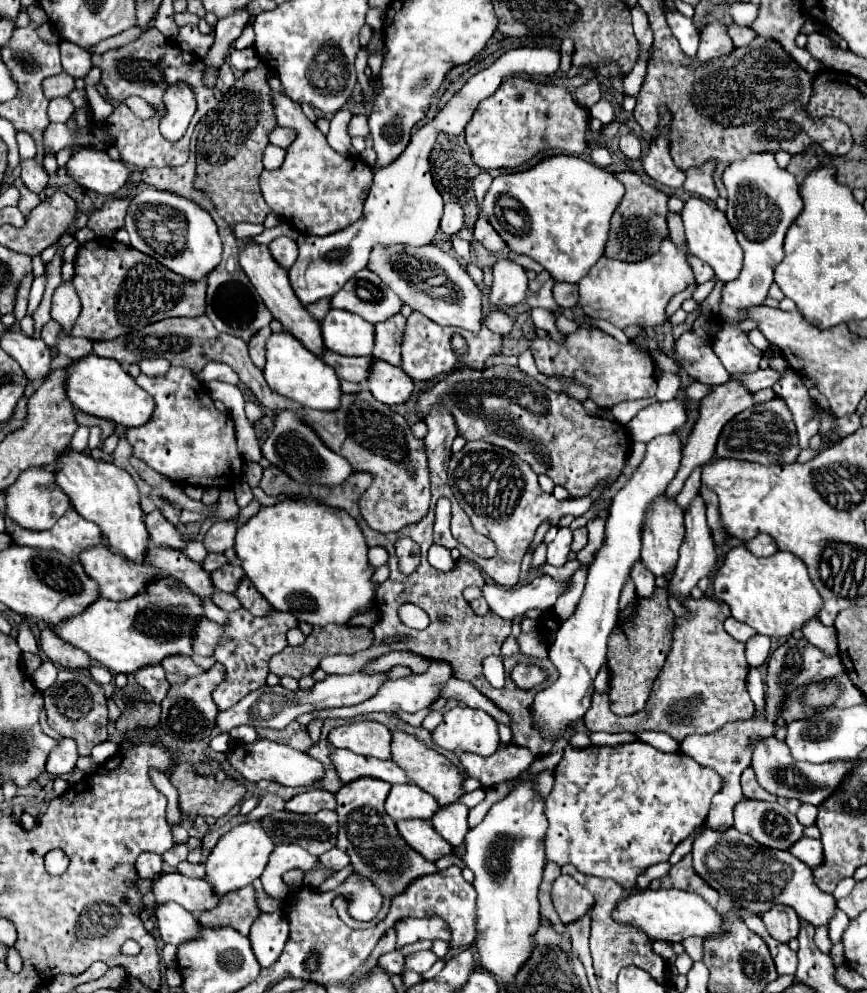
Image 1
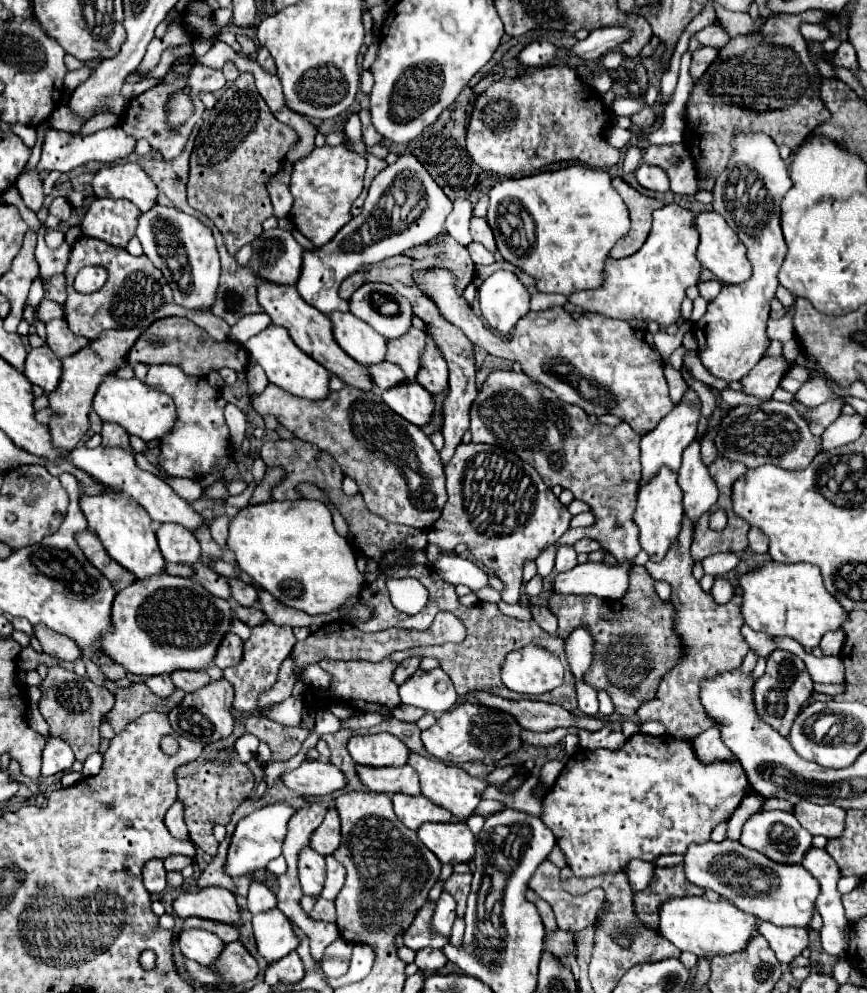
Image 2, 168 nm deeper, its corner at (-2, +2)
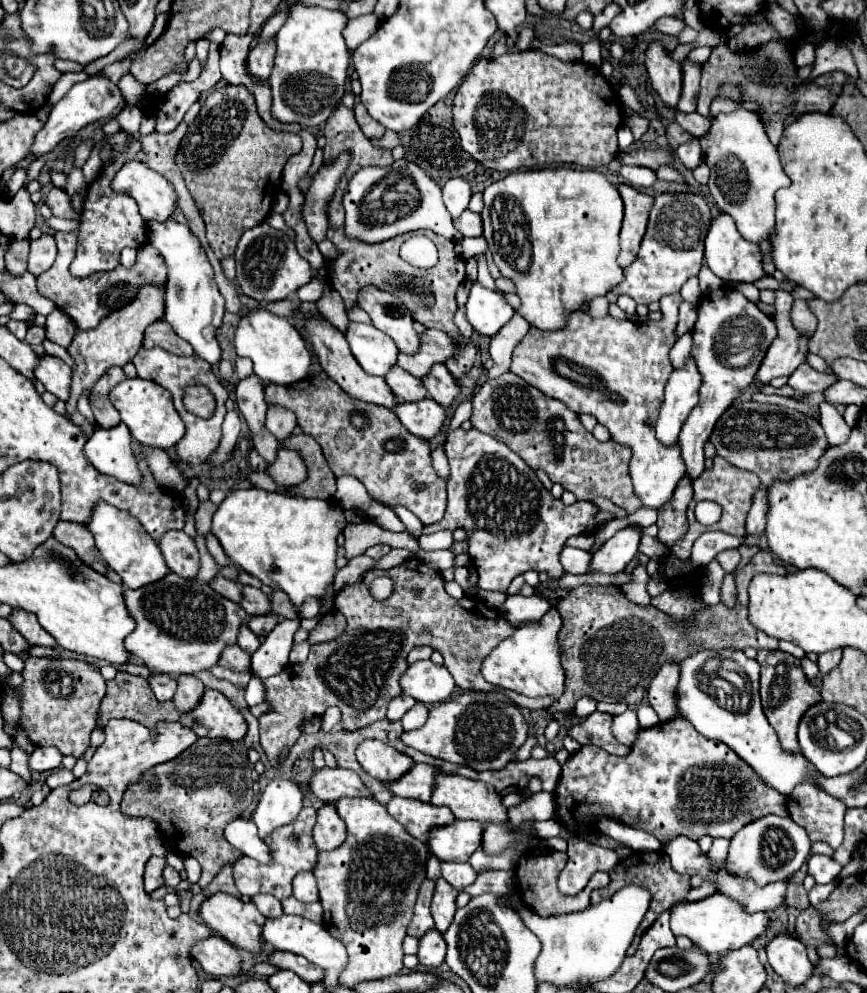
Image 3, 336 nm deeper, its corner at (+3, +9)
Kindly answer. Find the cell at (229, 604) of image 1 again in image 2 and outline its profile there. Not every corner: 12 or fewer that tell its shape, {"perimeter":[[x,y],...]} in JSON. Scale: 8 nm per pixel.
{"perimeter":[[235,606],[235,616],[247,626],[263,624],[267,618],[257,606]]}

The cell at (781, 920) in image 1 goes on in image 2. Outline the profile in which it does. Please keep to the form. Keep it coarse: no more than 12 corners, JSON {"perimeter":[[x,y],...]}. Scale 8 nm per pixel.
{"perimeter":[[759,926],[777,960],[791,964],[809,944],[805,928]]}

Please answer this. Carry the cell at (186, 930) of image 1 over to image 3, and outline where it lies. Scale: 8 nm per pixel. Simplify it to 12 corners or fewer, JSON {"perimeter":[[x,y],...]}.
{"perimeter":[[214,935],[192,947],[202,969],[238,977],[242,959],[234,945]]}

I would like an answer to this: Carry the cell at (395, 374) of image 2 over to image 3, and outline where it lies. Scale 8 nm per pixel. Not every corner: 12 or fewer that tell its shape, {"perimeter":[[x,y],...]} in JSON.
{"perimeter":[[398,365],[386,383],[398,401],[416,403],[428,397],[422,381]]}

